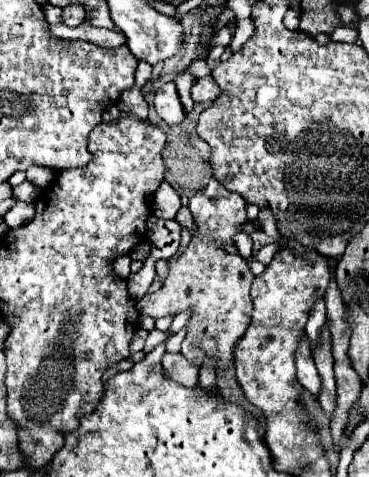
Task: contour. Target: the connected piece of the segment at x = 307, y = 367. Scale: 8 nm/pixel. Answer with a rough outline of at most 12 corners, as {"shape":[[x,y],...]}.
{"shape":[[301,340],[297,380],[319,398],[321,376],[315,368],[309,342]]}

